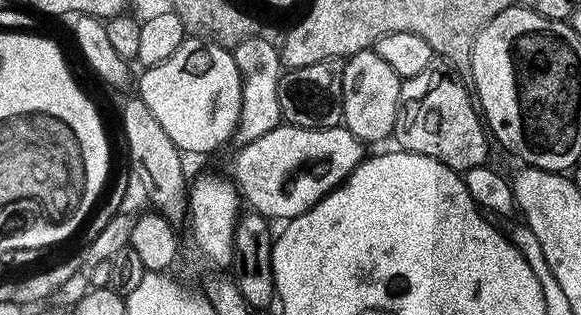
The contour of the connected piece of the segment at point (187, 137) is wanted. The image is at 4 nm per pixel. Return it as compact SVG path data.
M186 38L174 53L162 64L147 67L138 84L137 95L144 101L152 117L160 124L164 134L183 153L210 152L218 148L230 136L238 124L238 115L244 111L242 103L242 73L234 61L231 49L222 48L208 39Z

